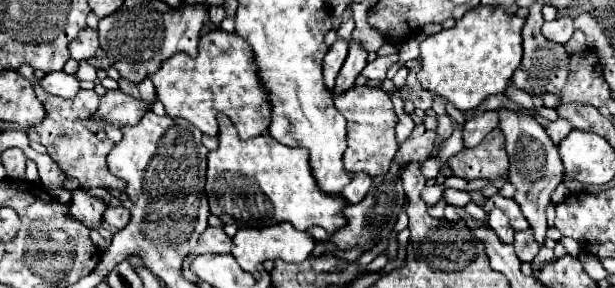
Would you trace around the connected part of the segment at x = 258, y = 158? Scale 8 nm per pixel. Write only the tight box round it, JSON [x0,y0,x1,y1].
[205,114,345,234]

